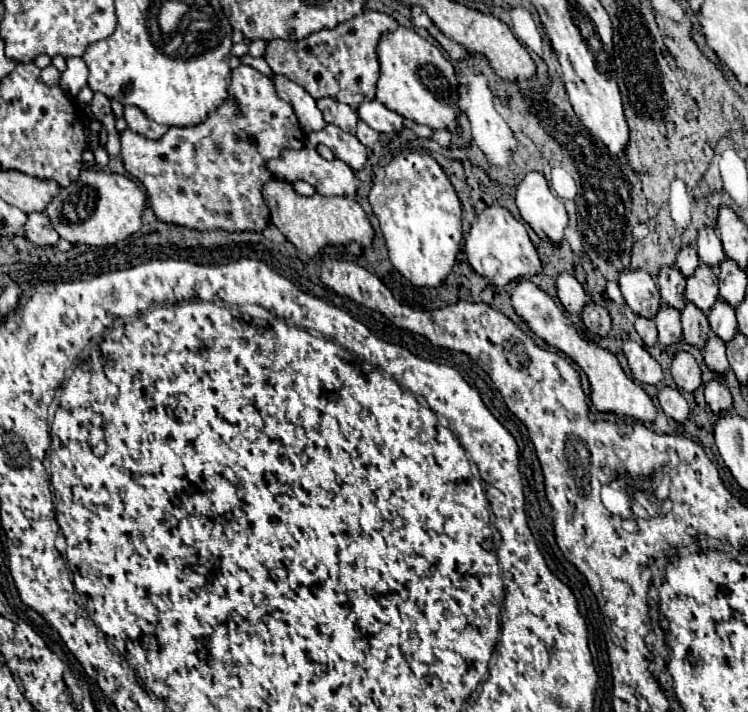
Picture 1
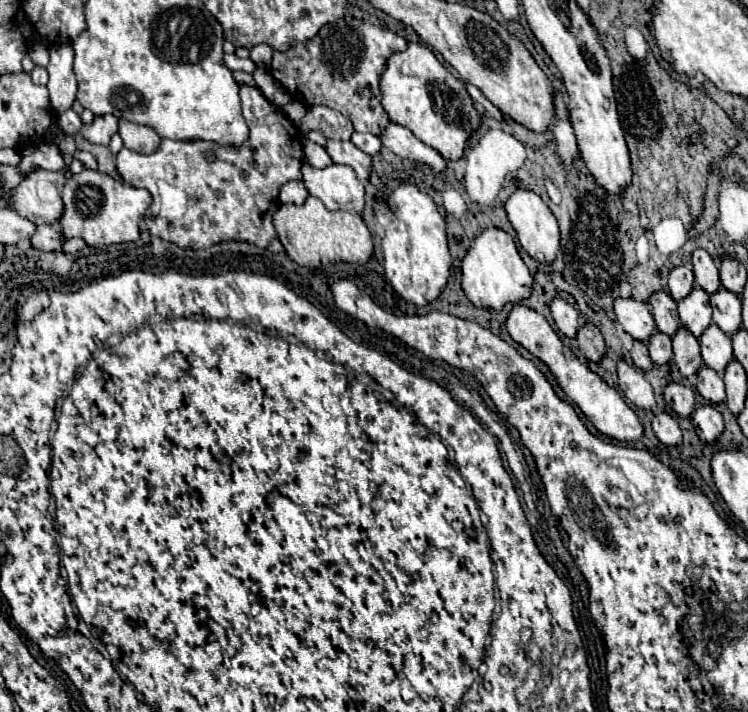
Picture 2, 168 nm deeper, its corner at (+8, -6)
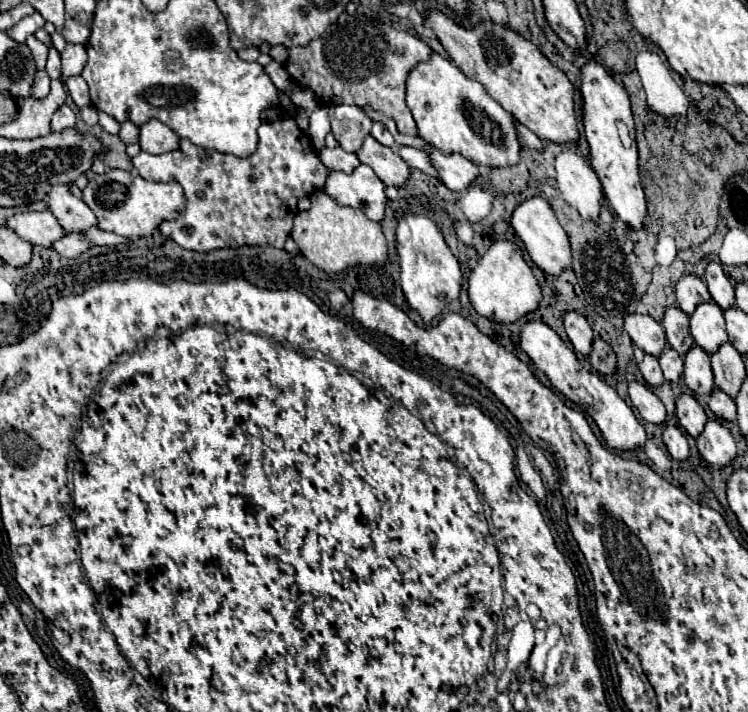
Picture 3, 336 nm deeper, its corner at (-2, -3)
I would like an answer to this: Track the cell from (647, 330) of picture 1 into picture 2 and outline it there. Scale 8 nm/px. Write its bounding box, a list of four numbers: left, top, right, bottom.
[630,342,654,372]

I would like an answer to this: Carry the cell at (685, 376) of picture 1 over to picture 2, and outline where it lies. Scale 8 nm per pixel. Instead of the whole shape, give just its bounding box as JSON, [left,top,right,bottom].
[664,384,694,418]

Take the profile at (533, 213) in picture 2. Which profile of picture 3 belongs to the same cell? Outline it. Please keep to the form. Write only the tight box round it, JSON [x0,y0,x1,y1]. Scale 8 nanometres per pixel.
[512,197,570,275]

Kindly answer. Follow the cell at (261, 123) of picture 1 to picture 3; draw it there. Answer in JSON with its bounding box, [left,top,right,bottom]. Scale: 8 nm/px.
[132,107,328,253]

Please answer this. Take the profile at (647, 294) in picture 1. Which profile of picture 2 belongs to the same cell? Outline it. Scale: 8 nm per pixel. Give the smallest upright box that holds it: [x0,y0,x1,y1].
[614,298,656,342]

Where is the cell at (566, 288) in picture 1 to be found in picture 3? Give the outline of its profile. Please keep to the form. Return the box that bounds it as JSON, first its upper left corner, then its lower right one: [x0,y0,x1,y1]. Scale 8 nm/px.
[564,311,594,357]

